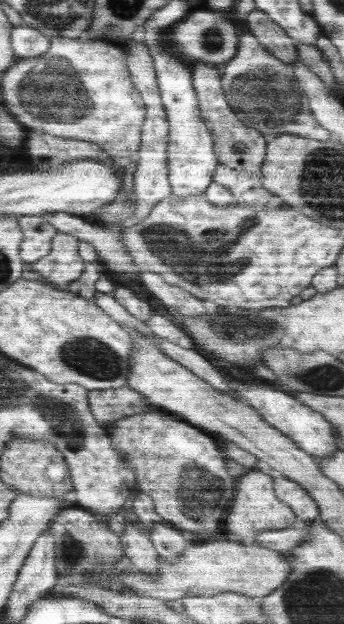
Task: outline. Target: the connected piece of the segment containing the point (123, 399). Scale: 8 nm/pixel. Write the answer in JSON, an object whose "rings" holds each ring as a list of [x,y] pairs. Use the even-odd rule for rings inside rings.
{"rings":[[[128,385],[116,389],[89,390],[87,398],[94,419],[103,427],[124,417],[148,411],[163,411],[162,407],[148,402],[144,394],[134,391]]]}

